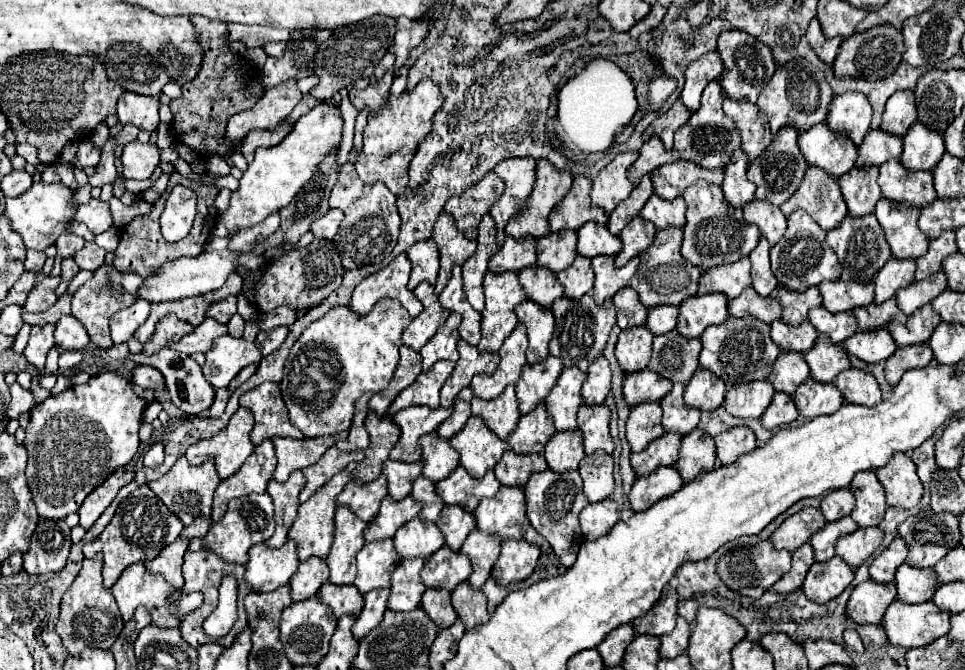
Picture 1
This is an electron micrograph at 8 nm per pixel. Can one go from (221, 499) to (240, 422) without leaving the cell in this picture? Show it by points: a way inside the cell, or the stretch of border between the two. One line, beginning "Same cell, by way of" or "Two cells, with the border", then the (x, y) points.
Two cells, with the border (222, 479), (229, 478), (229, 476), (233, 476), (235, 472), (238, 472), (239, 468), (245, 463), (245, 460), (253, 453), (255, 446)

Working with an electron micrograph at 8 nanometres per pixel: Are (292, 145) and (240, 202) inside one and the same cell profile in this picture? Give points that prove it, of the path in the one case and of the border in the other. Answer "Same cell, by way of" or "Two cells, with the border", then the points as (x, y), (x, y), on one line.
Same cell, by way of (270, 180)

